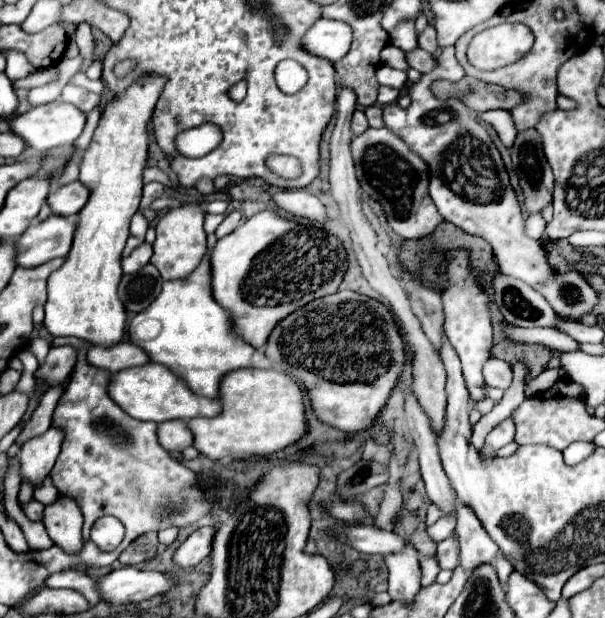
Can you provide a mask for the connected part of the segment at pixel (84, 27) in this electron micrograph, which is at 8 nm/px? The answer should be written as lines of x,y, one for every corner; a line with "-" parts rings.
81,22
77,28
77,38
75,38
81,54
87,60
87,66
93,62
93,48
95,48
95,38
91,34
91,26
87,22

